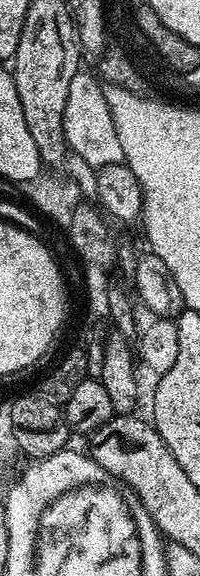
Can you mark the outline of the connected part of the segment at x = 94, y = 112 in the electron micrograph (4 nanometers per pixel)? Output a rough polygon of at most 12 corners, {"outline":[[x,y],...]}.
{"outline":[[78,72],[63,113],[68,149],[91,167],[124,162],[98,75]]}

